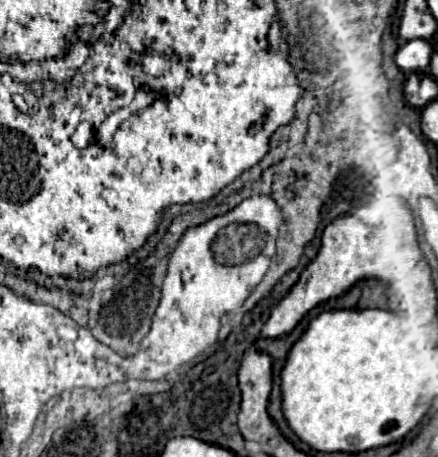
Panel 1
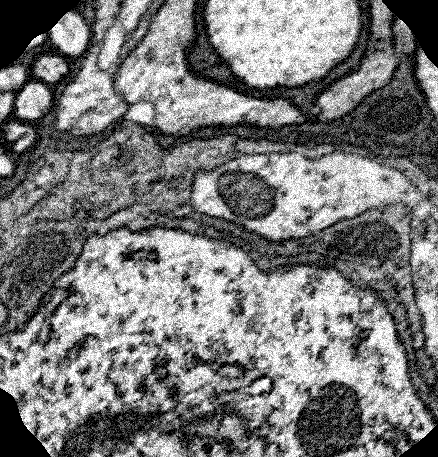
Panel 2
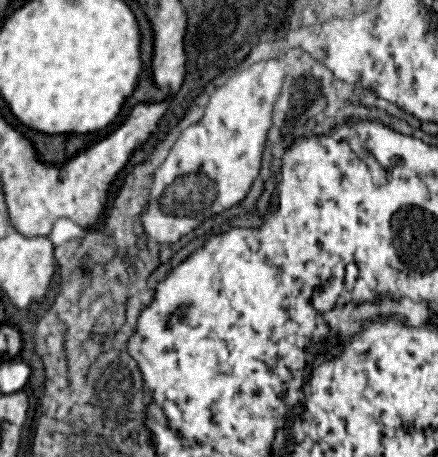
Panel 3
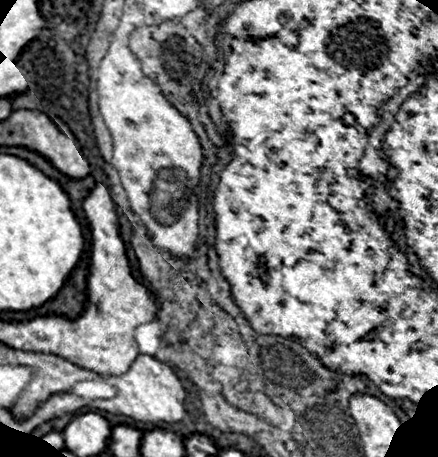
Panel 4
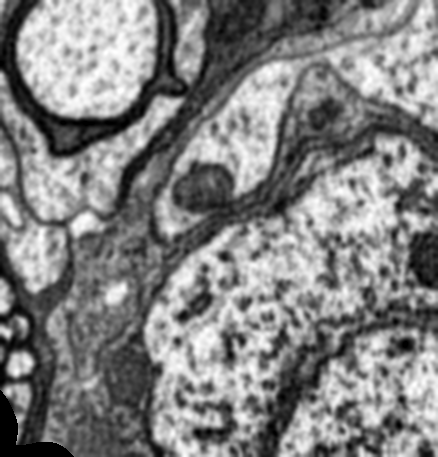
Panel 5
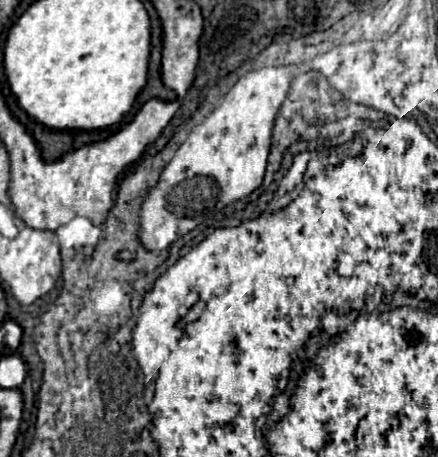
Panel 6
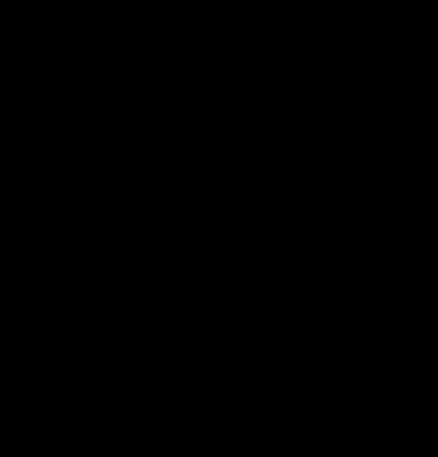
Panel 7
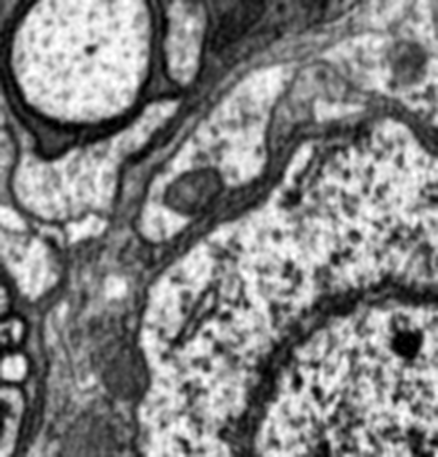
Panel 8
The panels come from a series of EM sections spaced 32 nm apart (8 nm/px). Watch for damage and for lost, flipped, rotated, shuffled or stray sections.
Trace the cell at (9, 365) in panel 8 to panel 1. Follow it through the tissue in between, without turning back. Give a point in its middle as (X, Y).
(413, 56)

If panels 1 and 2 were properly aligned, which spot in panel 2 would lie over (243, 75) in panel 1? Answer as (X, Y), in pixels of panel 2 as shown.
(113, 296)

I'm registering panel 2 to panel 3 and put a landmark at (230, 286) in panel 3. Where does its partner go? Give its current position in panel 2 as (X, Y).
(197, 281)

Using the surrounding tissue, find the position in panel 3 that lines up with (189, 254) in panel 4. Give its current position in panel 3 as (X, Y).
(150, 246)

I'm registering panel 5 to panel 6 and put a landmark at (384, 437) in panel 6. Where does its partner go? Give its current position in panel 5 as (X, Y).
(376, 444)

